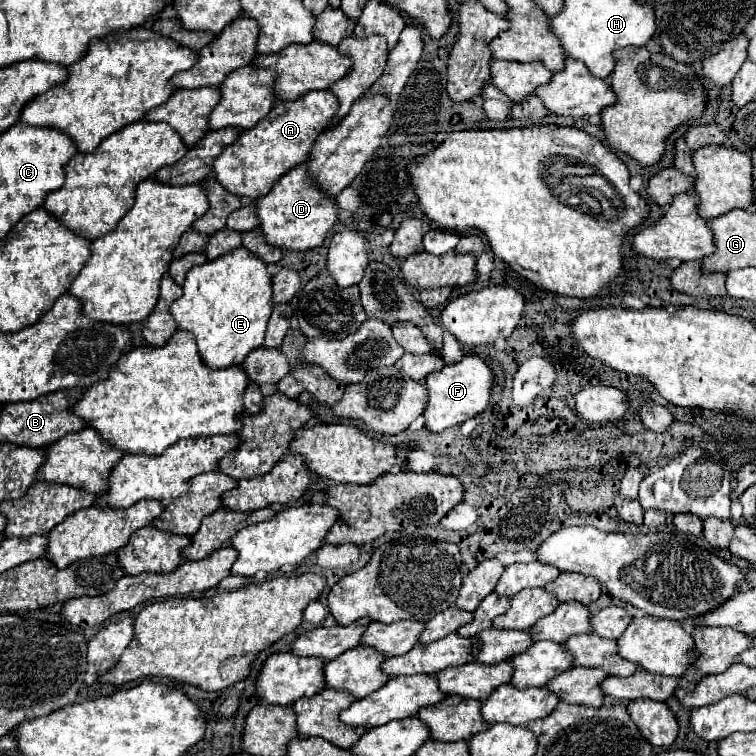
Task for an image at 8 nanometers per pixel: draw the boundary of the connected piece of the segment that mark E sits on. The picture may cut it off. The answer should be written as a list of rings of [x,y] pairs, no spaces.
[[[241,246],[191,268],[183,284],[183,296],[171,304],[171,316],[179,330],[195,336],[203,364],[219,370],[241,364],[253,348],[263,344],[271,308],[271,276],[267,264],[247,254]]]

